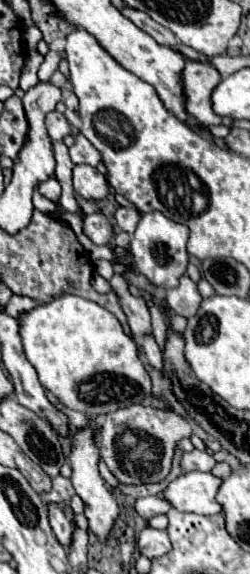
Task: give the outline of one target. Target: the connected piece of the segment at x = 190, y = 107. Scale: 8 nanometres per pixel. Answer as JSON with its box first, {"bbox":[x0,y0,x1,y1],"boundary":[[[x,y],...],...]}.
{"bbox":[182,61,222,125],"boundary":[[[186,61],[182,69],[182,91],[184,91],[184,107],[188,117],[206,123],[206,125],[220,125],[222,117],[212,113],[212,103],[208,97],[212,89],[220,83],[220,73],[212,69],[208,63]]]}

